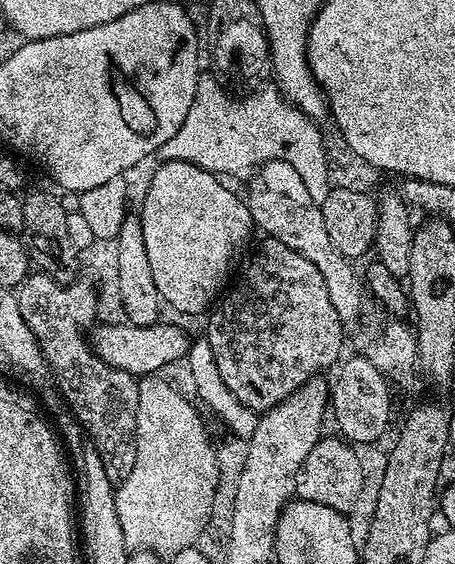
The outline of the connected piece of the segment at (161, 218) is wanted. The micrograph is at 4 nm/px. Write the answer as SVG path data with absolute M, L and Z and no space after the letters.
M164 161L159 165L161 167L153 173L152 180L148 183L144 204L138 208L142 237L146 240L146 254L150 260L150 270L154 273L154 285L158 285L160 298L167 306L169 303L174 310L181 311L184 315L203 316L229 286L233 278L232 270L241 266L249 250L248 238L254 232L252 214L248 211L247 202L241 196L239 199L224 184L227 182L221 181L211 171L186 161Z

